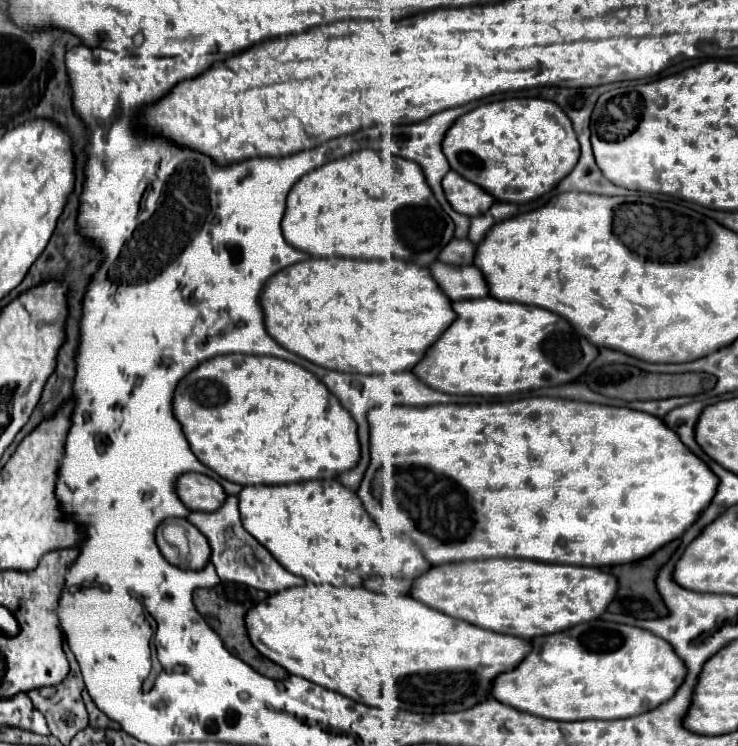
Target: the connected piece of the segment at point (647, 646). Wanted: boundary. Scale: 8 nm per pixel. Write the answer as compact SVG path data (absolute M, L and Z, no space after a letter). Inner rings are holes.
M590 621L562 633L534 637L530 657L518 669L498 675L494 699L556 721L614 720L634 717L670 701L686 677L686 665L662 637L640 627ZM550 713L550 715L548 715Z

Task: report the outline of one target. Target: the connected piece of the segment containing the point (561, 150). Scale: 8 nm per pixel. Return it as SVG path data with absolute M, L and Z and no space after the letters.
M504 99L462 115L442 141L450 169L474 181L498 201L528 203L550 193L574 169L580 145L566 113L546 99Z

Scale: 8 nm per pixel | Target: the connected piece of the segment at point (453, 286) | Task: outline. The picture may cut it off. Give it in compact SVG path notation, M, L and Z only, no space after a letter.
M434 261L430 265L430 271L436 279L436 283L442 287L442 291L452 299L478 299L478 297L488 297L488 283L482 275L482 271L474 265L470 267L454 267L454 265L444 265L440 261Z

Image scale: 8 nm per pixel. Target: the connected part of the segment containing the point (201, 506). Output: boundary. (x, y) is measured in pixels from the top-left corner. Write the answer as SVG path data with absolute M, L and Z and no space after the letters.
M186 473L178 479L178 495L190 511L216 511L226 503L226 491L208 475Z

